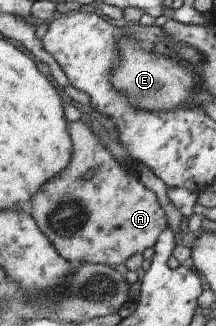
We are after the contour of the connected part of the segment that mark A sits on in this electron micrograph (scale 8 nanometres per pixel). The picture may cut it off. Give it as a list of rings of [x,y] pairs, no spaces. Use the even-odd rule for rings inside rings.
[[[71,122],[68,130],[75,140],[75,158],[72,165],[46,186],[42,186],[28,206],[28,210],[38,220],[40,229],[48,234],[48,238],[54,242],[56,250],[64,258],[77,265],[99,263],[115,267],[125,264],[135,254],[142,254],[148,248],[155,248],[160,234],[168,228],[165,210],[158,202],[156,193],[142,186],[136,176],[128,174],[126,170],[122,172],[121,164],[108,154],[108,150],[100,146],[100,142],[88,130],[85,122]]]

